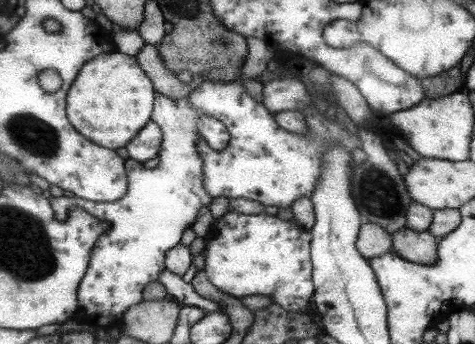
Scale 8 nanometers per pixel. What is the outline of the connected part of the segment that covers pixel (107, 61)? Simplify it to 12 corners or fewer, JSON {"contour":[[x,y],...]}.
{"contour":[[134,56],[90,60],[68,96],[74,128],[116,150],[156,92]]}

